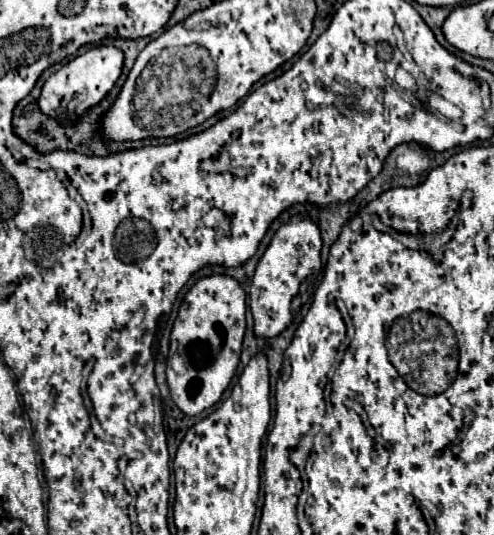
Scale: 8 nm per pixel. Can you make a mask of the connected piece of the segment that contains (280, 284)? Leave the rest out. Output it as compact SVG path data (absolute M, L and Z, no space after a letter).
M289 218L273 236L265 254L261 256L251 288L249 306L255 318L257 336L277 336L293 316L291 302L299 294L299 286L307 276L315 276L321 270L321 230L311 218Z

